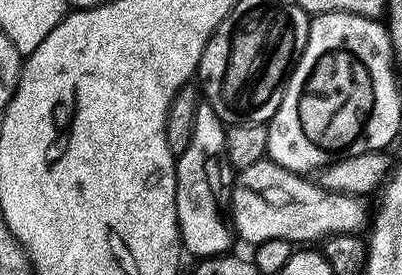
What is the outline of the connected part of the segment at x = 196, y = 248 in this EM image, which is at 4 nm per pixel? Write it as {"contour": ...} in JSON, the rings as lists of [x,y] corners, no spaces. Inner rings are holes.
{"contour":[[[206,102],[197,106],[197,118],[193,118],[193,138],[189,138],[189,146],[185,154],[175,161],[175,205],[177,206],[177,222],[179,223],[179,239],[182,247],[187,248],[195,258],[222,256],[232,251],[231,243],[236,243],[237,236],[229,219],[229,201],[233,183],[233,169],[227,160],[225,138],[227,128],[223,120]]]}

